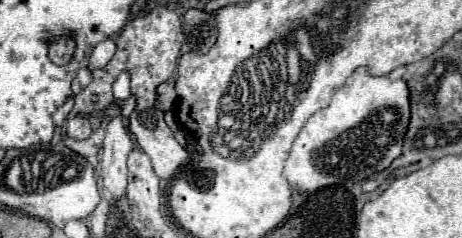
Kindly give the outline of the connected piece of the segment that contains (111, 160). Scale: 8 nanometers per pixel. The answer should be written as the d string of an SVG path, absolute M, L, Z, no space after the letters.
M122 116L110 118L106 126L106 138L104 138L104 154L102 154L102 178L104 188L110 192L114 200L126 194L126 160L128 154L136 148L134 138L122 120Z

